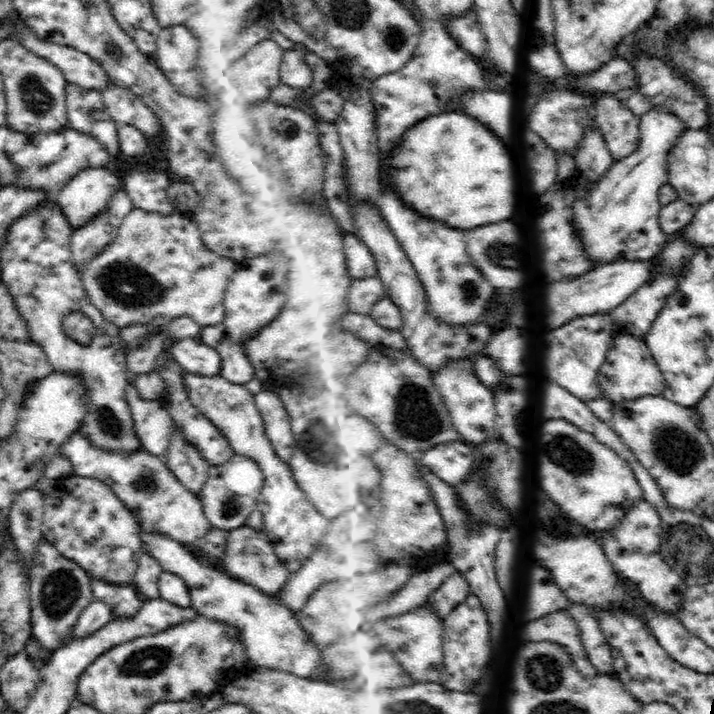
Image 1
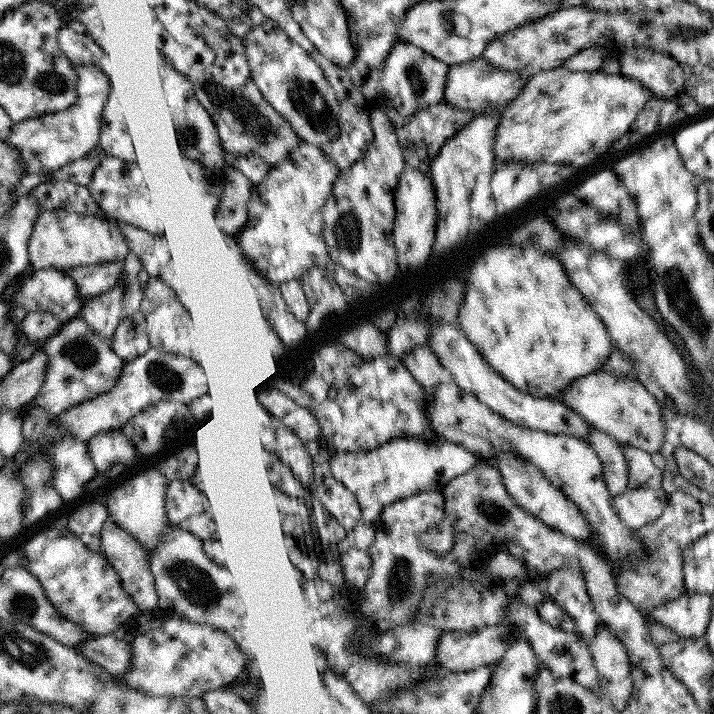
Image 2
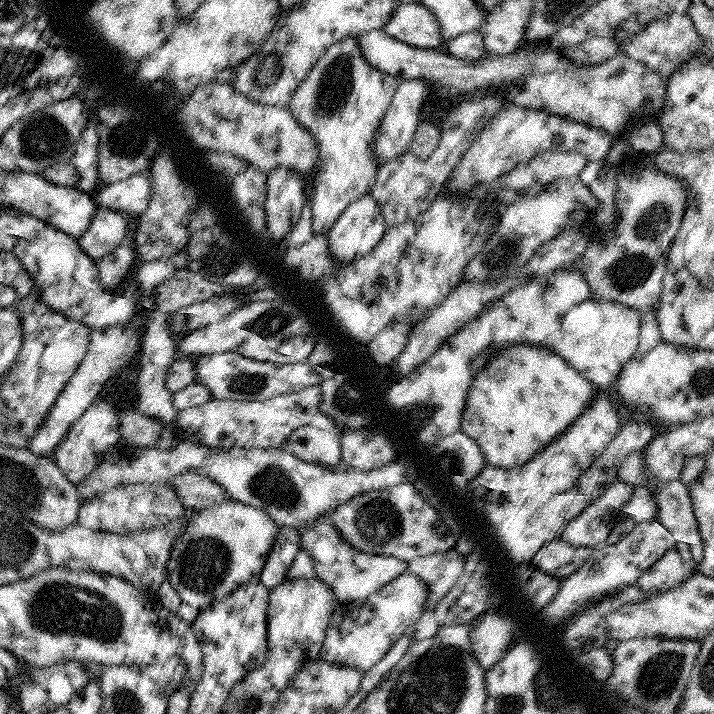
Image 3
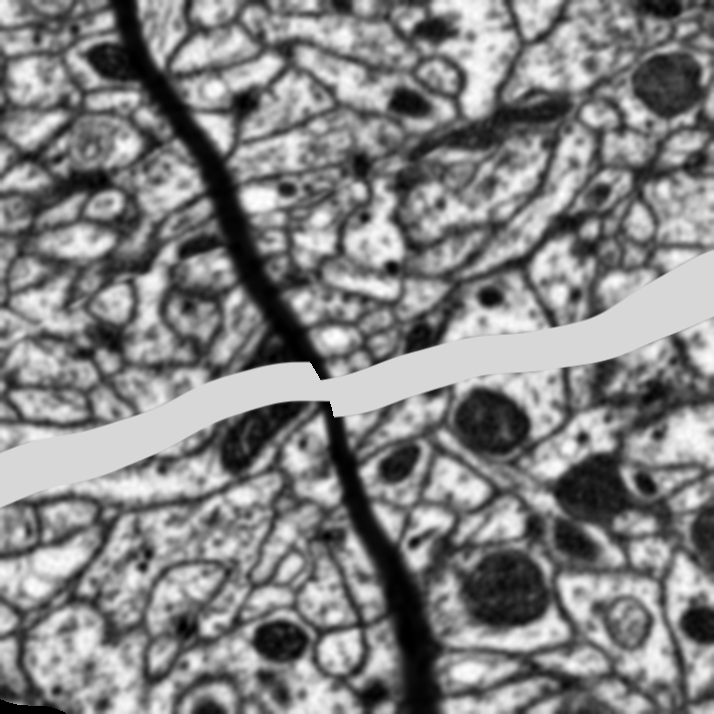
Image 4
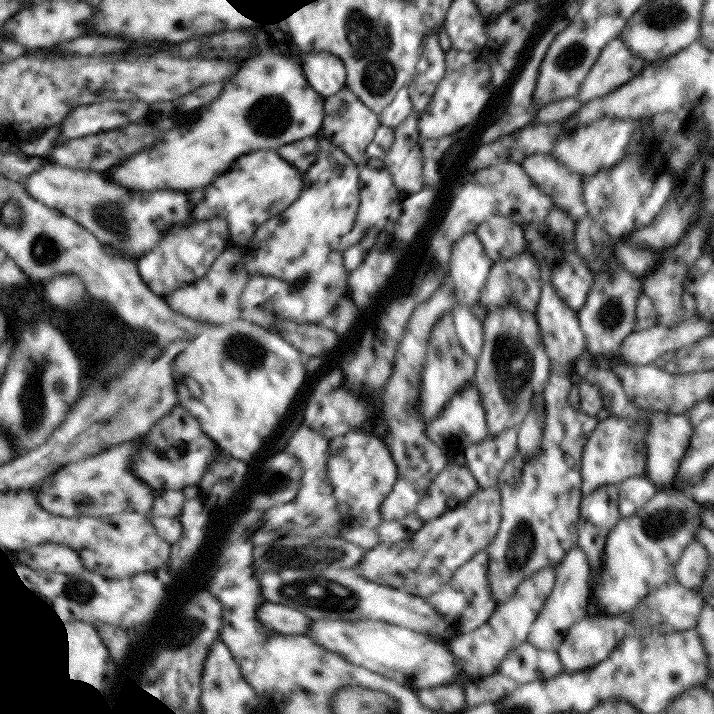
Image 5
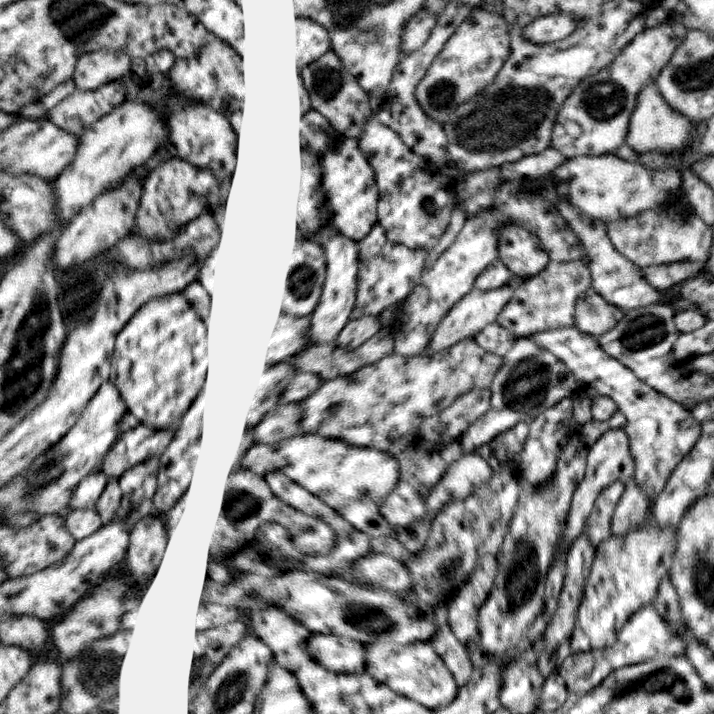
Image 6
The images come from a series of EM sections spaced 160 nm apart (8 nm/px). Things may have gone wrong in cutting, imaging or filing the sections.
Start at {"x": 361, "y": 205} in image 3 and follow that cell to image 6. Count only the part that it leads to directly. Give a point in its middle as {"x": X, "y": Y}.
{"x": 349, "y": 476}

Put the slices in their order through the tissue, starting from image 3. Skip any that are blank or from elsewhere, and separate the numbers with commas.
3, 1, 2, 6, 5, 4

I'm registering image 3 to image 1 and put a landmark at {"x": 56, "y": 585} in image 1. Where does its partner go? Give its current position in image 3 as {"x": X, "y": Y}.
{"x": 60, "y": 121}

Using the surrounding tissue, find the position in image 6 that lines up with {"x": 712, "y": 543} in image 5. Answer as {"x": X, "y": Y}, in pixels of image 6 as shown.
{"x": 709, "y": 564}

